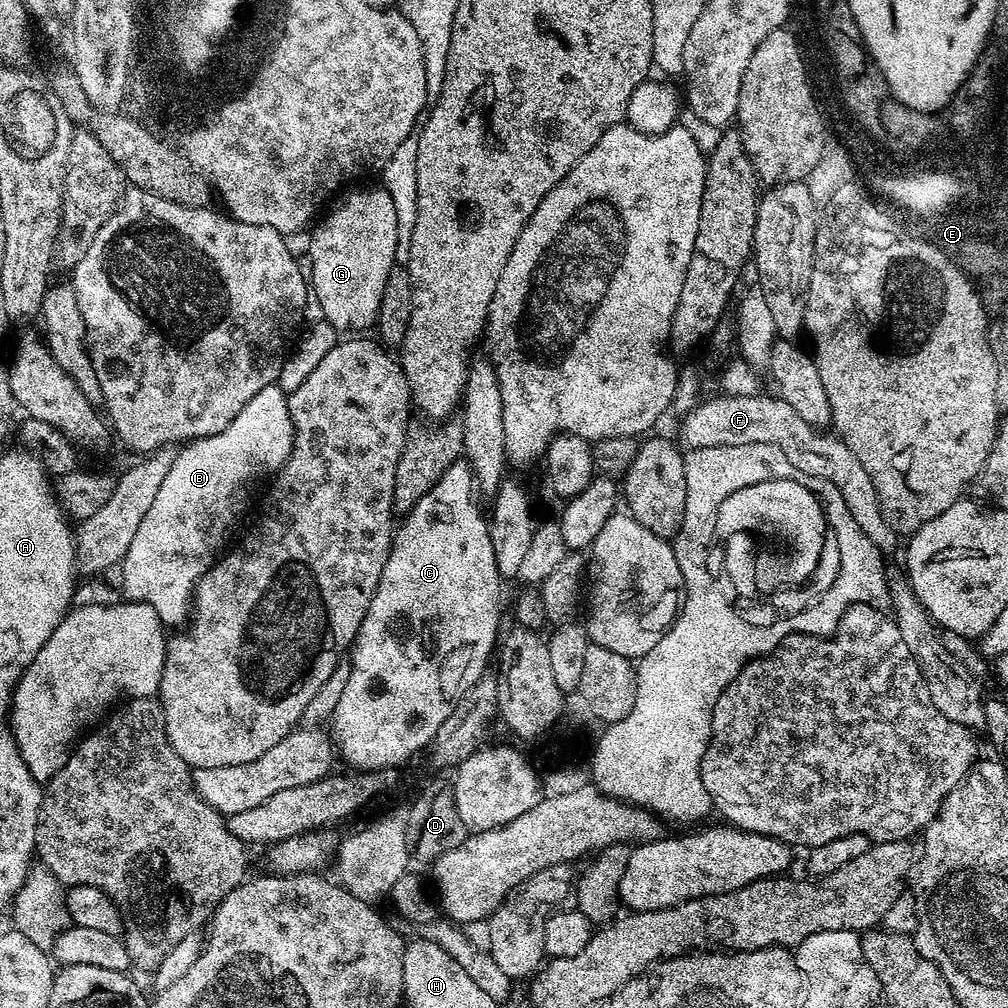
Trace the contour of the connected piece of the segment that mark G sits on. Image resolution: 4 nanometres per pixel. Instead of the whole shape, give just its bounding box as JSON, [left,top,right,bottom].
[308,188,397,334]

